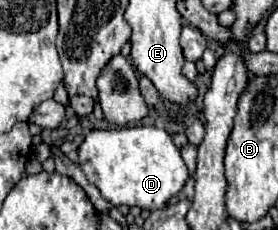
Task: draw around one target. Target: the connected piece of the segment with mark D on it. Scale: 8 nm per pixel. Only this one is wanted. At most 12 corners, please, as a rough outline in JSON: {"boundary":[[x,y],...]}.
{"boundary":[[157,126],[93,130],[79,166],[113,206],[161,210],[191,172]]}

